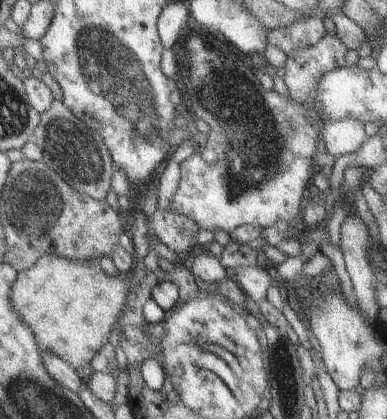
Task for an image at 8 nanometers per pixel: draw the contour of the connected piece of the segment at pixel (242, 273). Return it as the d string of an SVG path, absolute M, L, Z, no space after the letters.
M237 266L229 271L229 277L237 283L243 294L256 303L265 298L267 289L273 284L272 271L255 267Z

